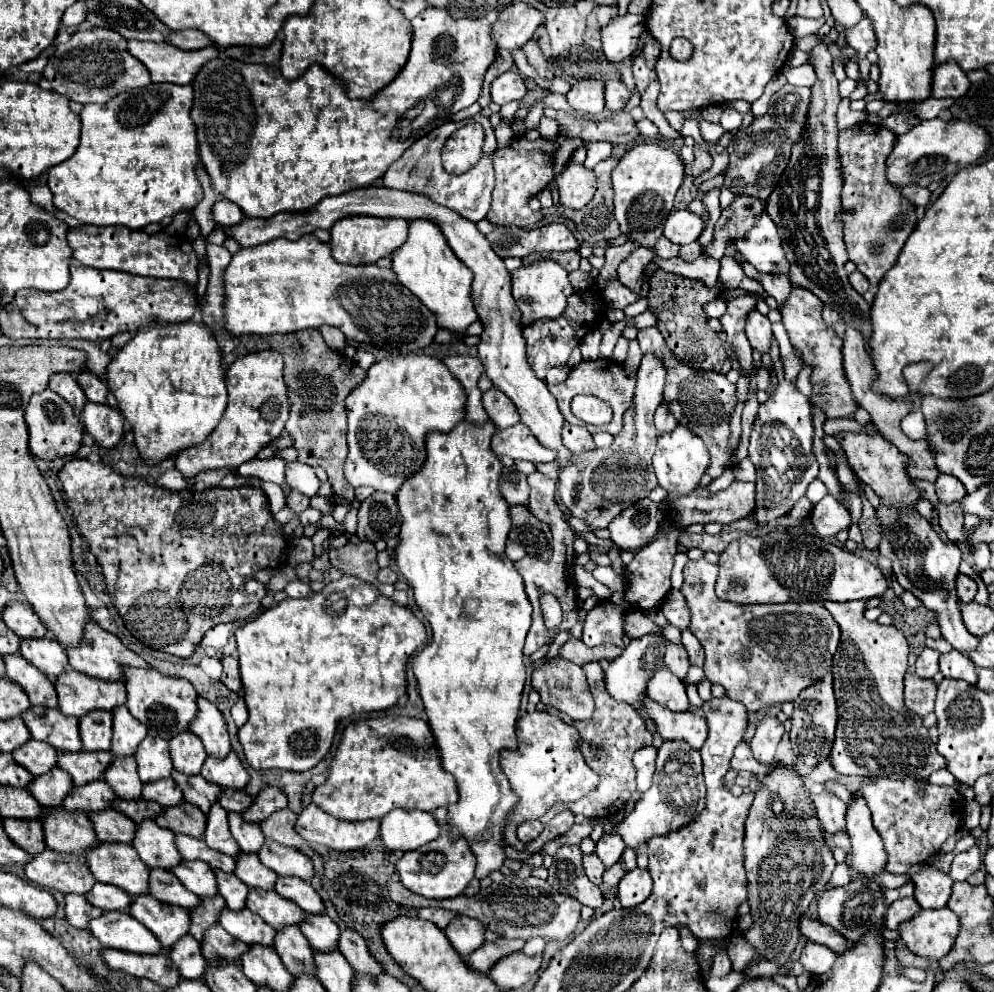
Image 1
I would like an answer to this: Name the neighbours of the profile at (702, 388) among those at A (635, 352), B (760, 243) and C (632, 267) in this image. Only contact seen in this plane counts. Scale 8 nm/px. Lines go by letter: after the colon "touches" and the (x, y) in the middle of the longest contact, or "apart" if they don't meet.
A: touches (639, 345)
B: apart
C: apart

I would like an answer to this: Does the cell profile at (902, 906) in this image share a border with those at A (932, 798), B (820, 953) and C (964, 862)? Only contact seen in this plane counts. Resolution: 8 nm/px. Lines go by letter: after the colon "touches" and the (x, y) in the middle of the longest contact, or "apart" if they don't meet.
A: apart
B: apart
C: apart

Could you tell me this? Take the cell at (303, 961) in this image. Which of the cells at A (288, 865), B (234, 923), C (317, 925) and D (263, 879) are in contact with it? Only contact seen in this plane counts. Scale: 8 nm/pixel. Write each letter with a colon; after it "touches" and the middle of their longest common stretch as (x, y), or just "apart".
A: apart
B: touches (274, 939)
C: touches (307, 939)
D: apart

